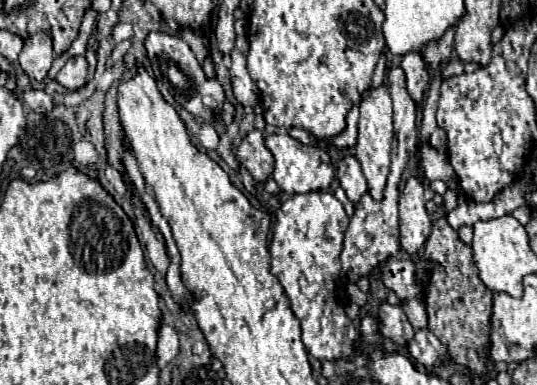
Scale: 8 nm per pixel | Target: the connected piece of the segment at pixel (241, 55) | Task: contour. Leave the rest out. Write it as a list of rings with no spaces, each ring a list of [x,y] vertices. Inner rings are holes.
[[[237,35],[235,47],[231,49],[231,83],[233,83],[233,93],[241,105],[253,107],[259,99],[259,89],[249,77],[247,71],[247,53],[249,53],[249,41],[245,35]]]

